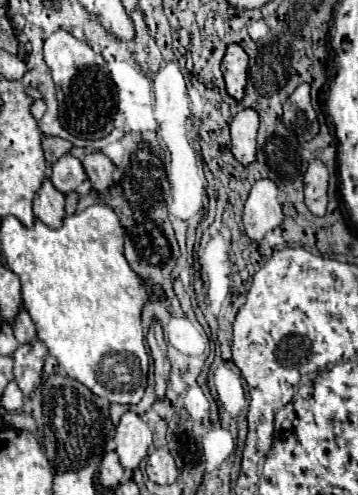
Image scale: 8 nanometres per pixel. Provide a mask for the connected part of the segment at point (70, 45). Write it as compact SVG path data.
M66 31L52 33L44 43L44 61L52 71L56 95L60 105L60 125L78 139L102 139L114 125L116 115L116 85L102 55L96 55L88 45L78 41Z

